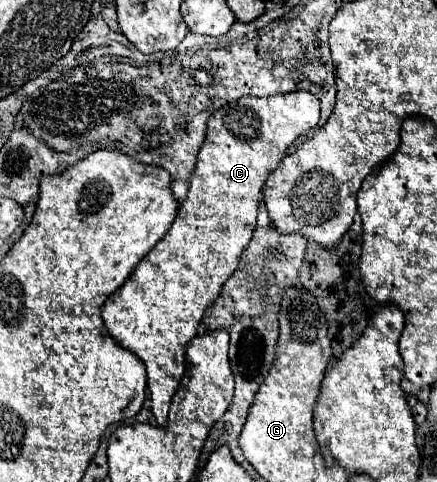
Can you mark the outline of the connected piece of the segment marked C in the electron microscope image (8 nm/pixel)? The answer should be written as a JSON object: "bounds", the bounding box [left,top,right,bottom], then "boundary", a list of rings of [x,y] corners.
{"bounds":[101,90,319,426],"boundary":[[[303,90],[291,94],[277,94],[271,98],[247,96],[217,110],[209,120],[209,130],[203,146],[199,148],[195,172],[191,176],[189,194],[187,200],[179,206],[175,222],[171,224],[163,240],[159,240],[157,246],[139,262],[131,278],[101,306],[101,316],[111,338],[119,342],[119,346],[139,356],[147,368],[147,388],[151,394],[151,410],[155,414],[157,426],[167,426],[169,406],[177,388],[181,386],[181,378],[185,372],[187,344],[197,336],[197,328],[205,310],[219,298],[223,284],[239,266],[241,252],[253,236],[261,190],[267,176],[285,158],[287,148],[299,136],[305,136],[309,130],[317,128],[317,124],[319,100]]]}

